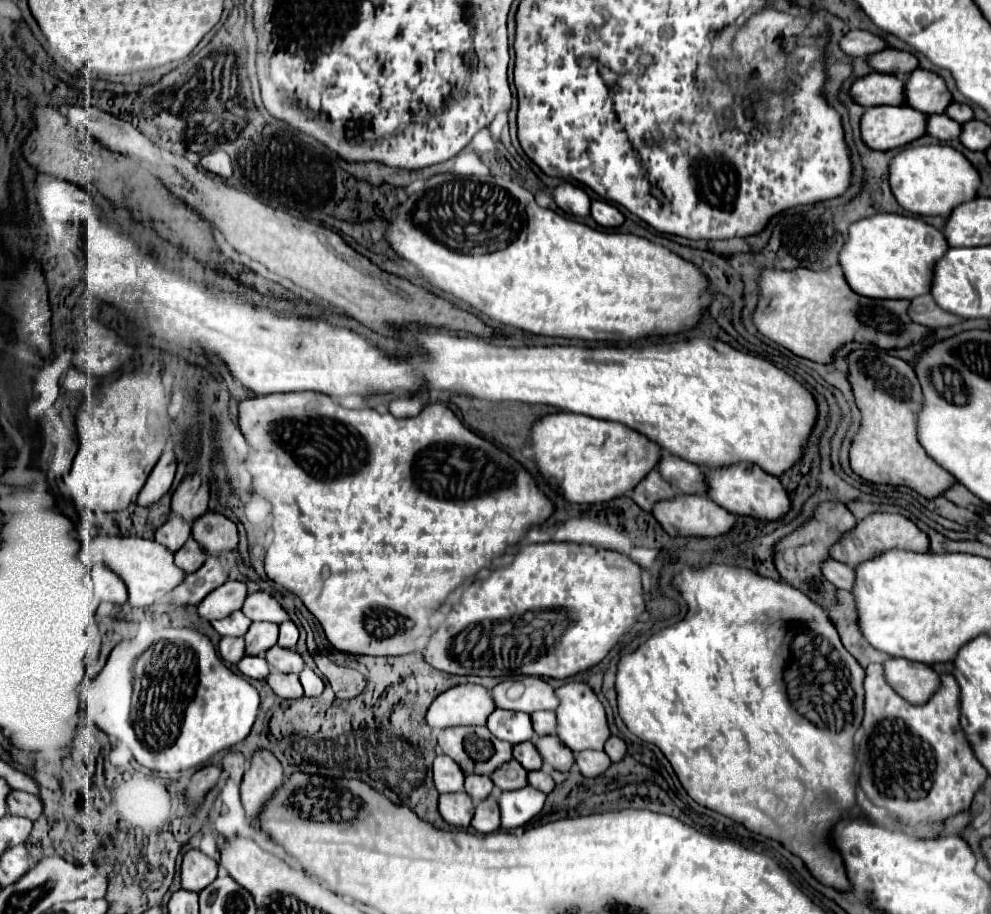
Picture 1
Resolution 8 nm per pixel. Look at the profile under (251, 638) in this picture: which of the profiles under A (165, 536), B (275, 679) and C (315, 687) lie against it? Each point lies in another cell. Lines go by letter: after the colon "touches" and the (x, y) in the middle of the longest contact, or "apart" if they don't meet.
A: apart
B: apart
C: apart

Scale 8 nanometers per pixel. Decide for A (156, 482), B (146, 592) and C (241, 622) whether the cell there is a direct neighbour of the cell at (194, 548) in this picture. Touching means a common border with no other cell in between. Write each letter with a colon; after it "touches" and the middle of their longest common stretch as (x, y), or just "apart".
A: apart
B: touches (178, 566)
C: apart

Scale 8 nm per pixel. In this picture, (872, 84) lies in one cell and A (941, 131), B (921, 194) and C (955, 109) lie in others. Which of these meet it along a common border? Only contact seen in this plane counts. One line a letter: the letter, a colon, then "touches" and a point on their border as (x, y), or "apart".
A: apart
B: apart
C: apart

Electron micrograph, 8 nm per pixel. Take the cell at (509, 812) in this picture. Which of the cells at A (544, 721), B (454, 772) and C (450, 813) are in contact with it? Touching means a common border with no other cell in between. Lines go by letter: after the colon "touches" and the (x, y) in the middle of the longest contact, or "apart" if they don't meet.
A: apart
B: apart
C: apart

